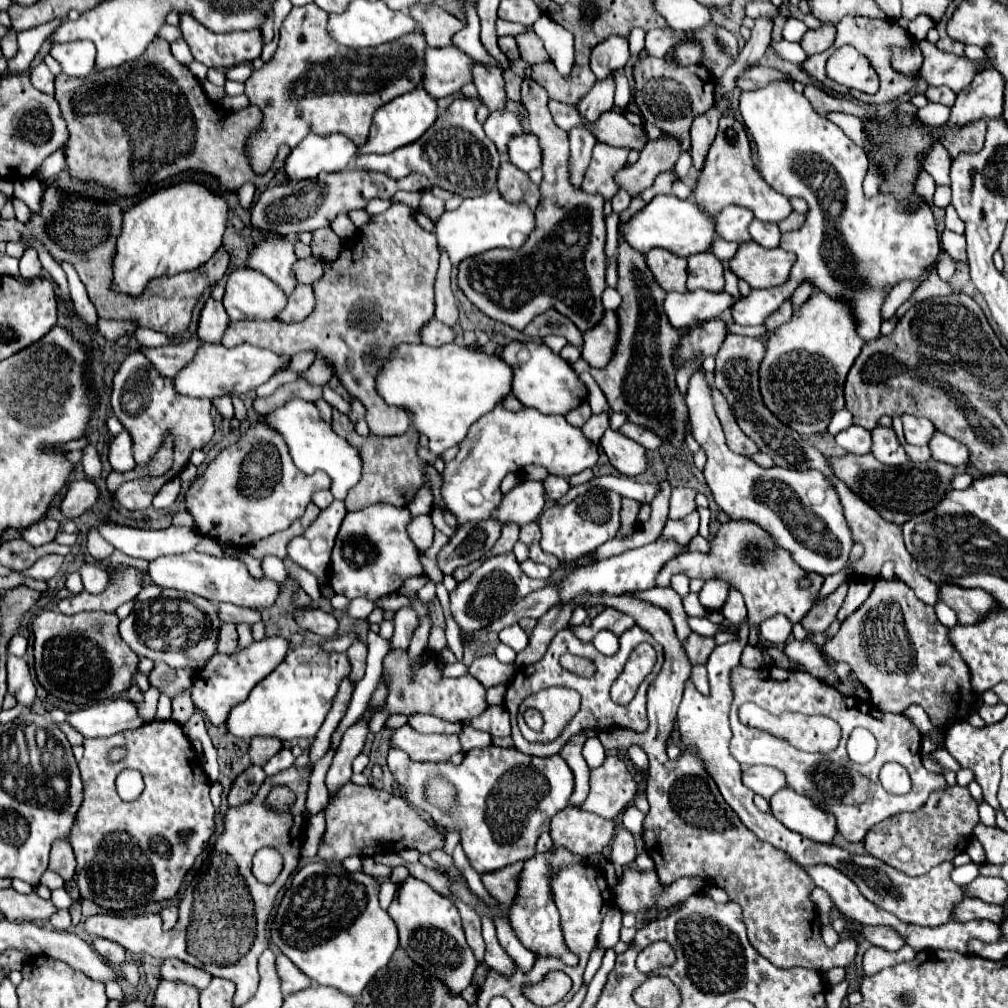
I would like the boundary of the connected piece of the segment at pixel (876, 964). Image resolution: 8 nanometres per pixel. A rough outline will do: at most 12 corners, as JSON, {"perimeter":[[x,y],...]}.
{"perimeter":[[871,946],[863,956],[865,976],[915,958],[911,946],[897,952]]}

